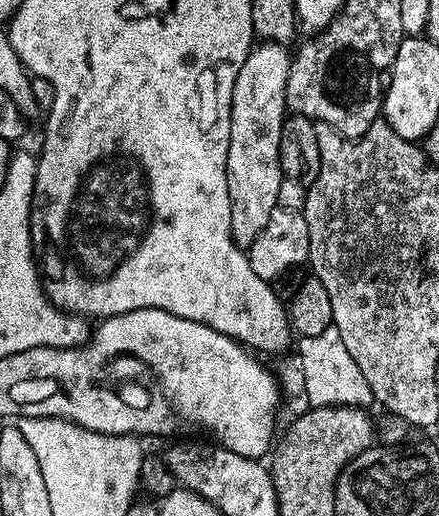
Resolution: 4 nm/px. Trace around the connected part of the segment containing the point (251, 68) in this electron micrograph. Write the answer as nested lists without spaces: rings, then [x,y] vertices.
[[[269,42],[255,43],[251,48],[236,82],[232,86],[232,106],[230,107],[230,141],[228,142],[228,198],[230,199],[230,233],[239,248],[249,249],[260,230],[272,218],[272,210],[279,207],[277,195],[284,179],[280,166],[280,130],[288,115],[286,107],[286,83],[290,69],[291,53],[281,44]]]

